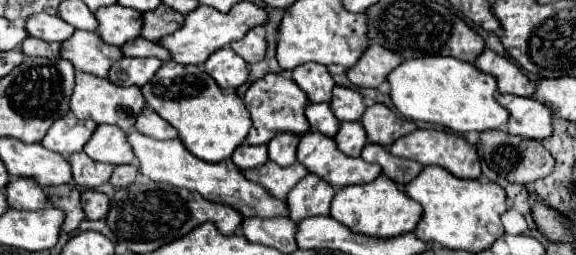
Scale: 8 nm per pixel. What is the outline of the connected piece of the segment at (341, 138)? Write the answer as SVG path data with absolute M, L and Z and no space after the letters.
M344 121L334 137L338 149L350 157L360 157L364 145L368 143L368 137L364 133L364 127L360 121Z

